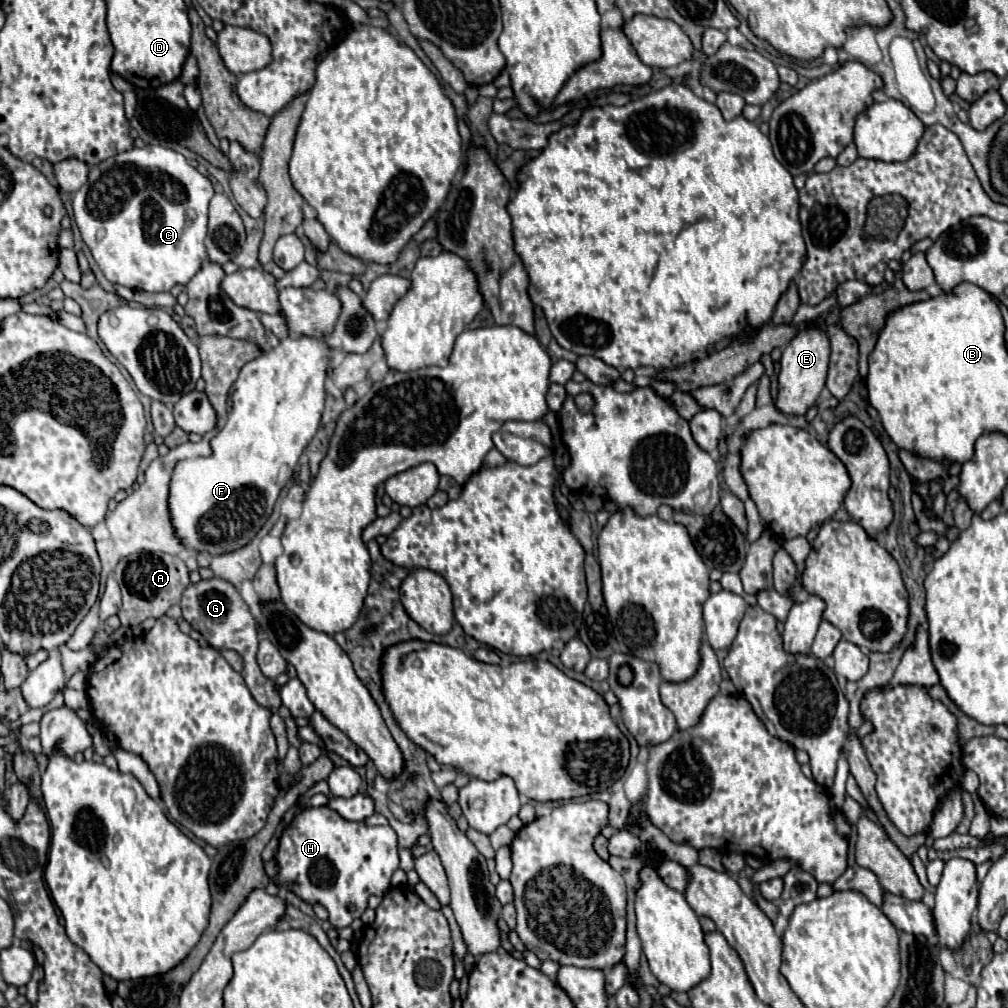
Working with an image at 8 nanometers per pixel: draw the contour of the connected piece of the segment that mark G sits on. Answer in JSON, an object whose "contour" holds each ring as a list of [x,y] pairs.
{"contour":[[[212,577],[212,579],[200,579],[198,583],[190,583],[180,599],[180,609],[182,609],[182,617],[192,625],[192,629],[198,629],[204,639],[208,641],[210,647],[222,651],[222,649],[230,649],[236,651],[242,659],[244,659],[244,667],[242,667],[242,677],[252,693],[252,697],[268,709],[278,709],[280,703],[280,695],[274,691],[274,683],[268,677],[262,675],[262,671],[258,669],[256,663],[256,649],[258,649],[258,629],[256,629],[256,619],[252,617],[248,605],[244,603],[244,599],[240,597],[238,589],[220,579],[220,577]]]}

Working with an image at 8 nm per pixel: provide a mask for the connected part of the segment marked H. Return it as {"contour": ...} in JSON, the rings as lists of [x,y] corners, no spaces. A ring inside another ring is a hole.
{"contour":[[[304,807],[294,821],[288,825],[288,829],[280,837],[280,847],[276,851],[276,865],[278,873],[272,877],[272,881],[278,887],[290,889],[294,895],[298,895],[308,905],[320,903],[328,911],[328,921],[332,927],[348,927],[352,919],[360,917],[364,909],[368,907],[370,895],[386,895],[390,889],[390,879],[394,871],[398,869],[398,839],[396,831],[388,825],[366,825],[366,823],[352,823],[342,819],[338,813],[334,813],[328,807]],[[354,905],[356,909],[350,911],[348,907]]]}

